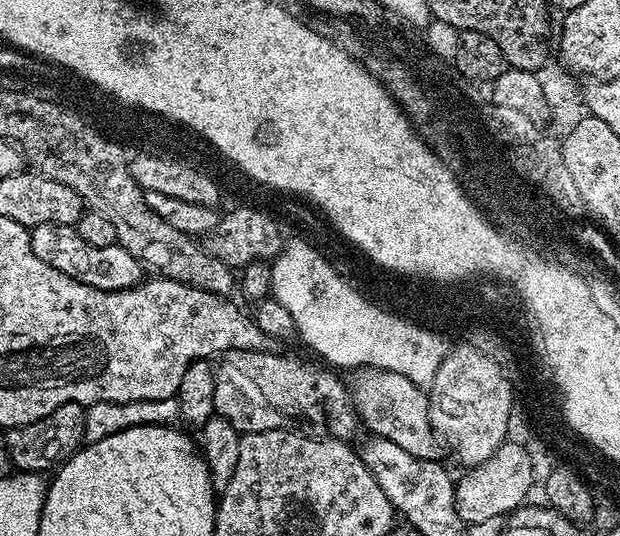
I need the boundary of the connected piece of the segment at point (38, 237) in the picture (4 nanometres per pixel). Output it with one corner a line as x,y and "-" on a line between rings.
47,222
31,227
32,247
34,256
38,260
46,260
50,268
58,268
66,276
78,280
87,286
93,286
99,290
129,290
131,286
139,286
145,281
146,270
126,248
121,246
107,246
106,248
94,248
94,244
86,244
82,236
71,226
63,226
57,222

